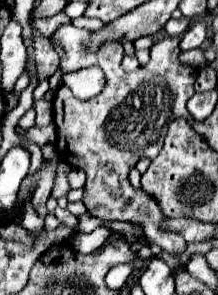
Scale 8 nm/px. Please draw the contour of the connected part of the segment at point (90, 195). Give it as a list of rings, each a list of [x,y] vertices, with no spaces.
[[[65,23],[57,29],[55,37],[65,49],[60,69],[67,72],[77,71],[90,65],[101,65],[107,75],[107,87],[93,99],[77,99],[69,87],[59,87],[53,97],[55,127],[57,127],[57,151],[63,161],[75,169],[87,173],[87,185],[83,203],[87,211],[105,221],[137,221],[145,225],[147,237],[157,243],[165,253],[181,257],[187,249],[179,235],[159,231],[159,223],[165,219],[159,211],[159,205],[145,195],[135,191],[127,179],[131,167],[139,159],[155,159],[163,147],[163,139],[171,121],[179,117],[191,117],[187,111],[187,99],[193,95],[193,83],[197,69],[183,65],[179,61],[179,43],[181,37],[163,37],[151,47],[151,59],[147,67],[137,71],[123,71],[123,45],[105,43],[97,53],[83,51],[83,35],[89,35],[87,29],[77,29],[71,23]]]

